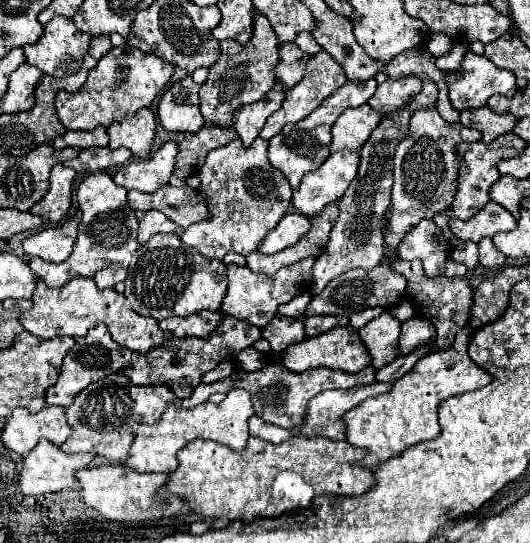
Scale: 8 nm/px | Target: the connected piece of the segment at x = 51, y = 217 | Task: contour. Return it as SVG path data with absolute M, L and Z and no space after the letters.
M56 164L50 172L50 190L40 202L30 208L30 212L42 216L48 222L60 222L70 208L74 176L76 172L72 168Z

